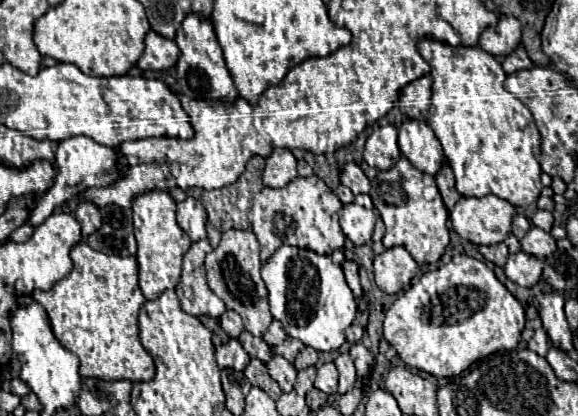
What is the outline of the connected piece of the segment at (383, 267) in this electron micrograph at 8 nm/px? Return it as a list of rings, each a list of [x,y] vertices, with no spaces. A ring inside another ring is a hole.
[[[402,246],[384,250],[374,258],[374,280],[376,286],[388,294],[396,294],[410,286],[418,270],[416,260]]]

